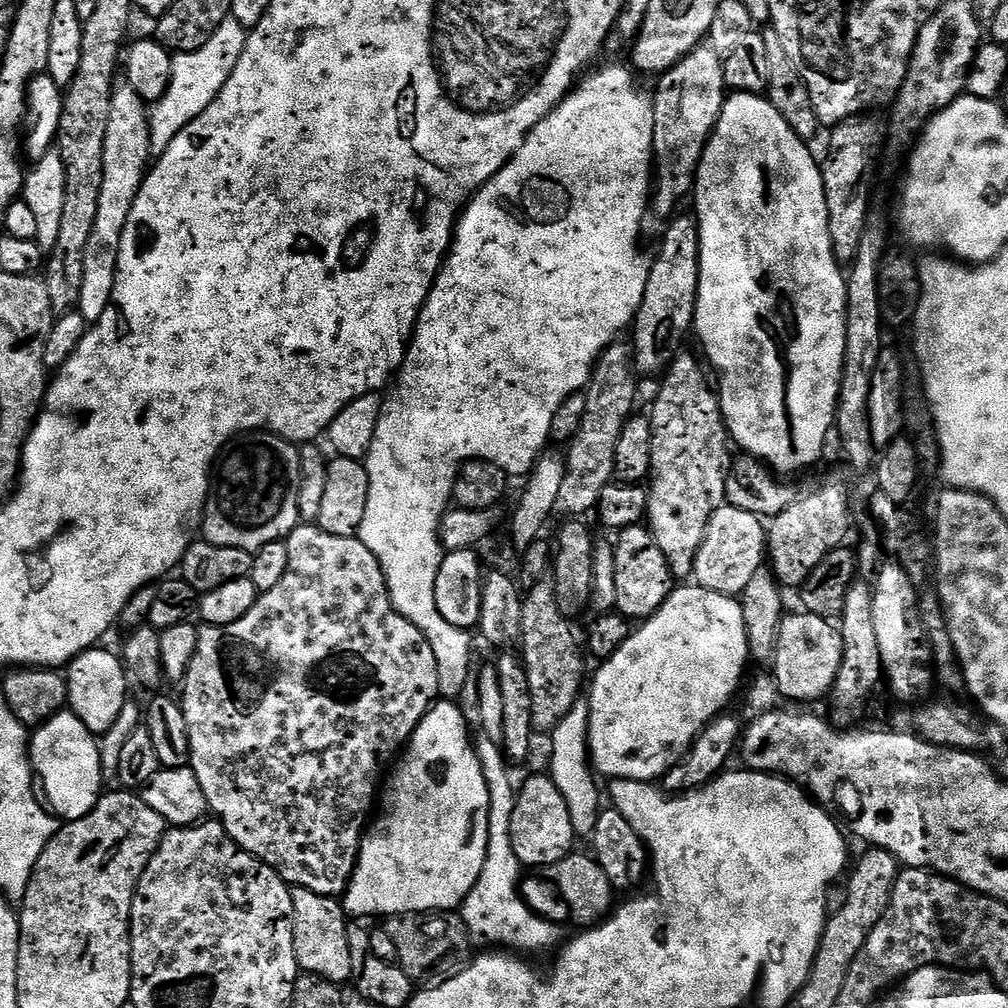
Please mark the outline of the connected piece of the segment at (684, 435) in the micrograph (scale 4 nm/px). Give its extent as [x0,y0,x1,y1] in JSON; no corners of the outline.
[646,354,730,578]

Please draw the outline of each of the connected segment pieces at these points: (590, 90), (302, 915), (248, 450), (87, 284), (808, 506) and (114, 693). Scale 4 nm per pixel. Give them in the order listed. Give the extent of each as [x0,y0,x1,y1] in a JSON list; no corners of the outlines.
[[358,68,654,701],[292,888,352,985],[202,430,302,554],[78,82,153,325],[767,480,852,589],[30,646,130,822]]

